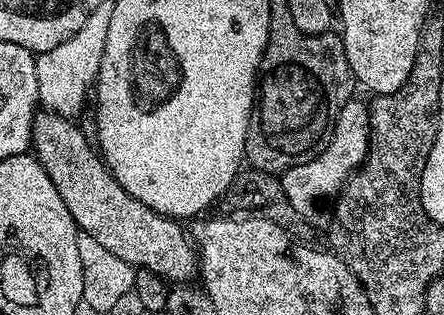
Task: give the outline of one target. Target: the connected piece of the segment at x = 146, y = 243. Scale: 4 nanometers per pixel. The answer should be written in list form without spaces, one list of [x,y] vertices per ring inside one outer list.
[[[41,112],[33,119],[33,141],[31,145],[32,153],[35,155],[37,163],[51,176],[51,184],[55,184],[55,192],[63,198],[63,204],[67,204],[67,212],[75,220],[78,231],[82,235],[90,237],[98,244],[103,244],[108,252],[114,256],[119,256],[127,264],[137,270],[150,270],[161,275],[169,284],[185,284],[190,281],[199,270],[199,255],[196,245],[185,230],[180,221],[169,217],[168,214],[160,214],[147,204],[135,200],[118,182],[115,176],[105,165],[100,153],[95,149],[94,143],[85,139],[85,134],[76,126],[76,121],[68,117],[61,117],[52,112]]]

